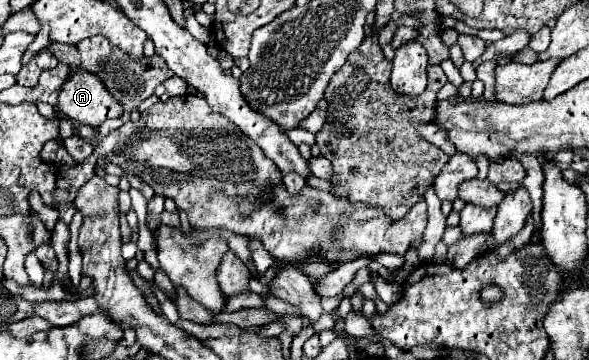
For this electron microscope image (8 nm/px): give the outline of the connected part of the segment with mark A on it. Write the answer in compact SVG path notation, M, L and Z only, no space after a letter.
M69 66L69 76L59 88L57 110L73 122L97 128L107 118L119 118L123 104L107 92L99 76L81 66Z

